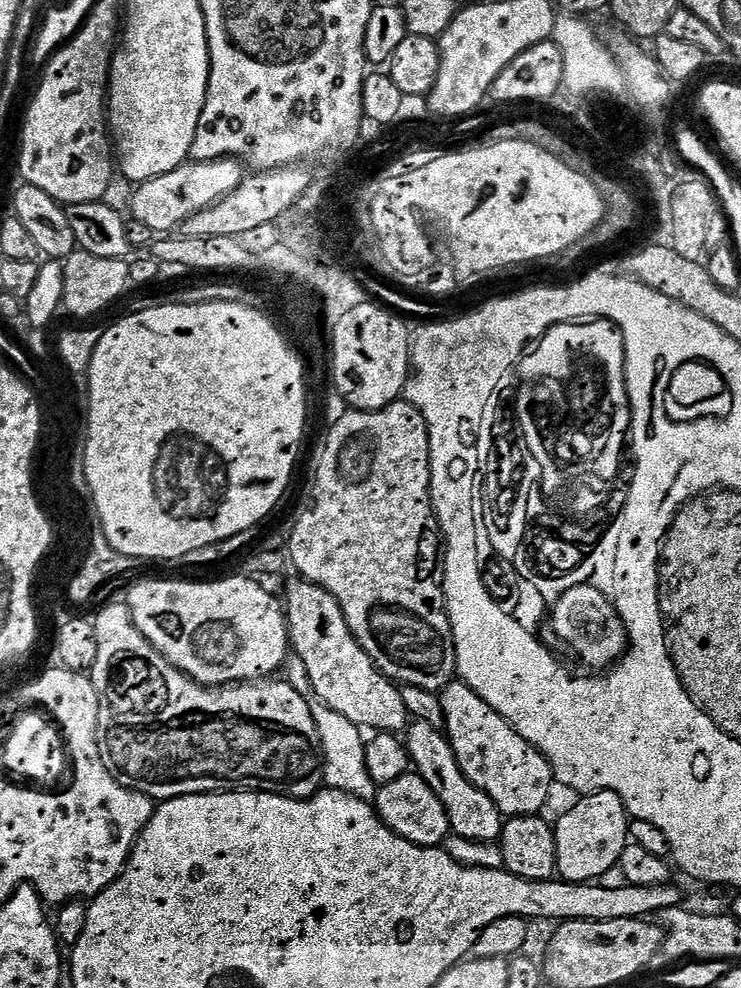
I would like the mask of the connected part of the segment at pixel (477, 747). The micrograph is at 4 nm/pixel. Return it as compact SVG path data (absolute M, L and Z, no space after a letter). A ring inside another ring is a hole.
M447 684L439 697L442 731L454 750L454 758L468 781L488 796L489 805L504 818L543 813L544 803L554 789L552 767L544 755L530 746L498 710L482 702L470 685Z

